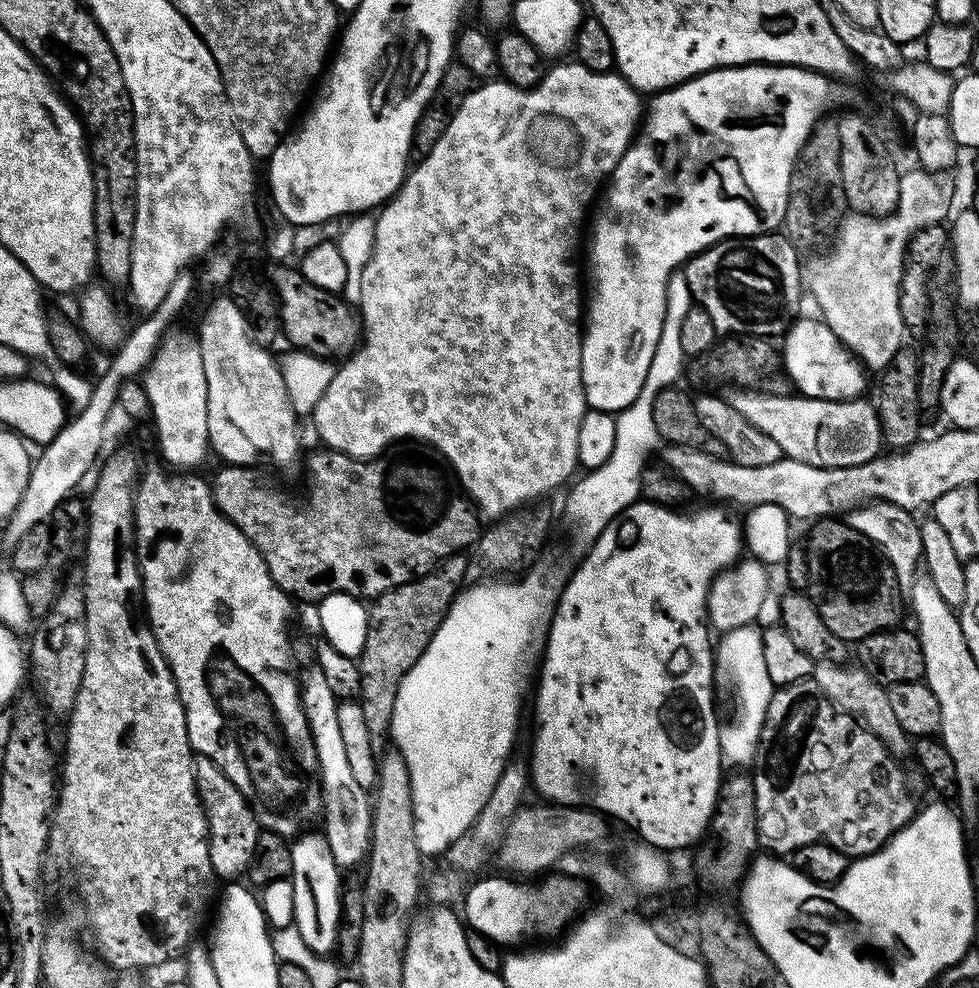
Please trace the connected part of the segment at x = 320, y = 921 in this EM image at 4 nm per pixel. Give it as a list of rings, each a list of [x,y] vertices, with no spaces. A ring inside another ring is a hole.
[[[304,834],[291,845],[292,874],[290,883],[294,894],[294,932],[299,943],[315,952],[317,956],[327,957],[338,944],[342,923],[342,869],[336,863],[327,839],[323,835]]]

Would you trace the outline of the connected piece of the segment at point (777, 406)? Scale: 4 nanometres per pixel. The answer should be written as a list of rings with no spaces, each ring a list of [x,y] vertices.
[[[736,390],[730,402],[762,434],[778,442],[783,455],[815,468],[858,468],[877,459],[883,445],[877,407],[864,398],[824,400],[799,394],[773,396],[763,390]]]

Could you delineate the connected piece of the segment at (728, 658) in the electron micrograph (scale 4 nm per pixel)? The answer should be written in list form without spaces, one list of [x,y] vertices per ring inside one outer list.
[[[755,623],[738,626],[738,630],[730,630],[719,637],[714,648],[714,668],[717,673],[724,673],[732,684],[732,696],[736,699],[736,725],[720,729],[720,755],[725,761],[751,761],[760,744],[762,726],[766,718],[766,710],[772,701],[774,685],[766,672],[765,655],[763,654],[763,631],[756,629]]]

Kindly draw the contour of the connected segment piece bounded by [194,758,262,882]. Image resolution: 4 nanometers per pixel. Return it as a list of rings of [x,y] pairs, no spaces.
[[[203,758],[195,761],[196,793],[200,805],[204,808],[204,817],[208,823],[208,849],[212,871],[224,882],[236,882],[247,873],[258,851],[262,829],[256,822],[256,815],[249,807],[244,795],[236,789],[234,782],[222,774],[214,762]]]

